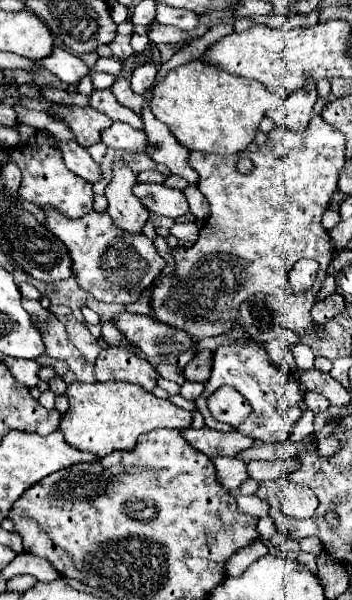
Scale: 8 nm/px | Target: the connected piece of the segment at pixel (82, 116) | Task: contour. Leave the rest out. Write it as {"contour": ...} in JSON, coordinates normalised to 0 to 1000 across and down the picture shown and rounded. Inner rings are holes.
{"contour":[[[159,178],[148,192],[165,192],[216,225],[216,238],[256,245],[284,235],[284,222],[318,208],[307,192],[267,185],[261,178]]]}

